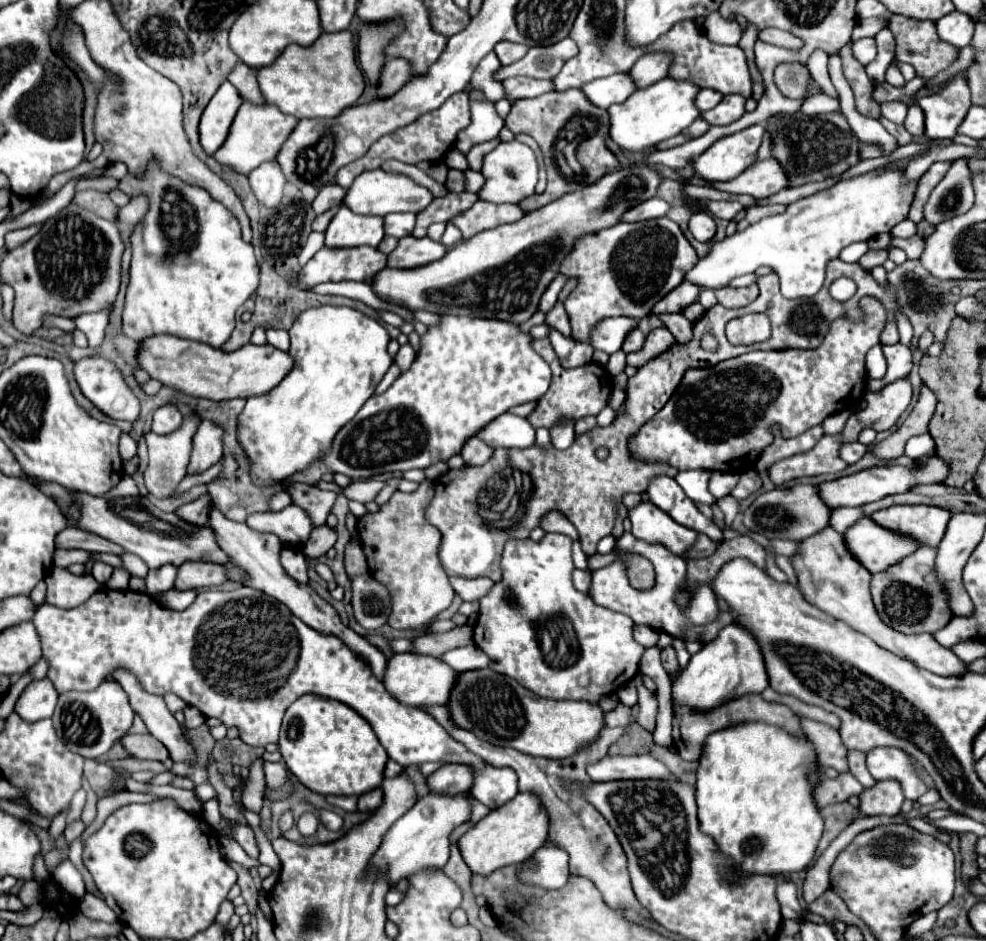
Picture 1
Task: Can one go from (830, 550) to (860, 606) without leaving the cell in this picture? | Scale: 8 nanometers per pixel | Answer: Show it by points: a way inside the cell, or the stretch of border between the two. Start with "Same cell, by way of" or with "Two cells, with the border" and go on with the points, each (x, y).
Same cell, by way of (845, 578)

